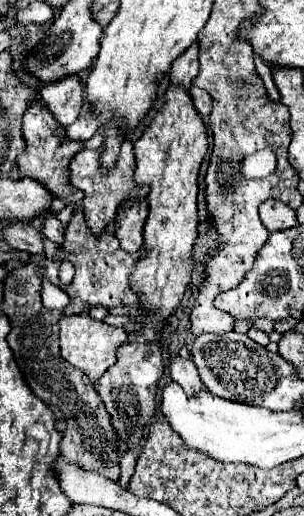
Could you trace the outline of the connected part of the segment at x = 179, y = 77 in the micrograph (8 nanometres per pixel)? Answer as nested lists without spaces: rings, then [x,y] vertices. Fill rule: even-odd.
[[[195,43],[191,51],[185,51],[185,55],[173,61],[169,81],[173,85],[181,85],[183,89],[189,89],[191,81],[197,77],[197,71],[199,71],[199,63],[197,63],[197,43]]]

